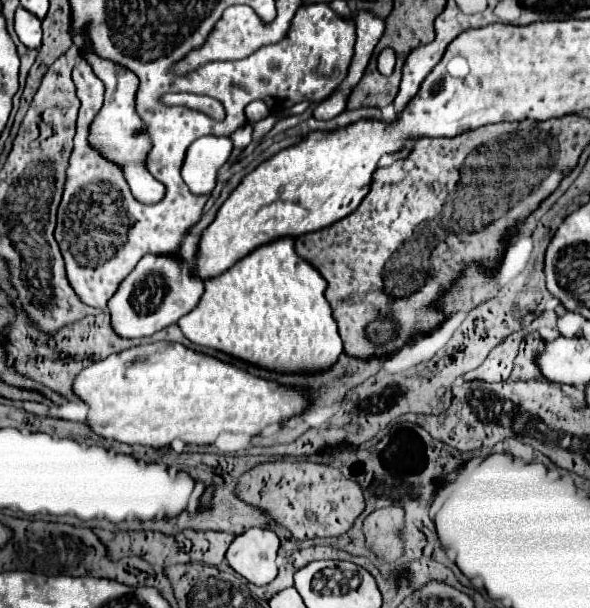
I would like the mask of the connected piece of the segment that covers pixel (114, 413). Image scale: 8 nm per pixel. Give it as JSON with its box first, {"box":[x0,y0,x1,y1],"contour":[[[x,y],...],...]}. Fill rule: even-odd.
{"box":[72,341,308,449],"contour":[[[168,341],[132,347],[122,353],[110,355],[104,361],[90,365],[88,369],[82,369],[74,377],[72,391],[88,405],[86,425],[92,433],[120,443],[146,445],[154,449],[166,447],[174,439],[180,439],[188,445],[212,445],[216,437],[224,431],[254,437],[268,429],[268,425],[282,425],[286,419],[300,415],[308,405],[308,397],[302,395],[298,389],[252,377],[242,367],[222,363],[214,357]]]}

